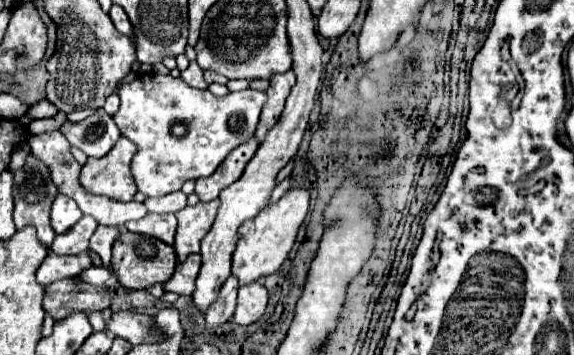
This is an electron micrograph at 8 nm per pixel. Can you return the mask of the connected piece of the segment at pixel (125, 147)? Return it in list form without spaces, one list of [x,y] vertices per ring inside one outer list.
[[[119,137],[115,147],[103,159],[89,159],[81,169],[81,185],[97,195],[111,197],[115,201],[129,201],[137,193],[137,185],[131,175],[131,159],[137,153],[137,145],[127,137]]]

